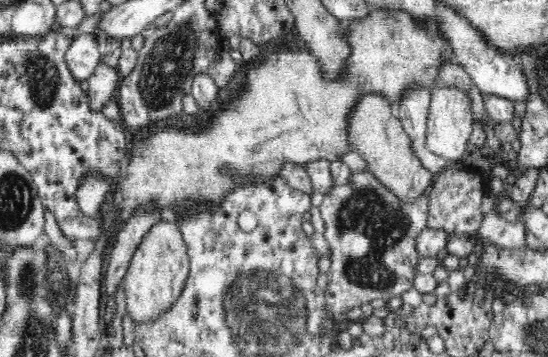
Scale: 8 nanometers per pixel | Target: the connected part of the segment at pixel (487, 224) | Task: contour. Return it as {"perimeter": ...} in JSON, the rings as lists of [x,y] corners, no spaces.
{"perimeter":[[[494,206],[482,219],[476,238],[479,242],[496,243],[498,246],[506,248],[520,248],[526,245],[525,236],[526,226],[524,223],[508,222],[502,218]]]}

